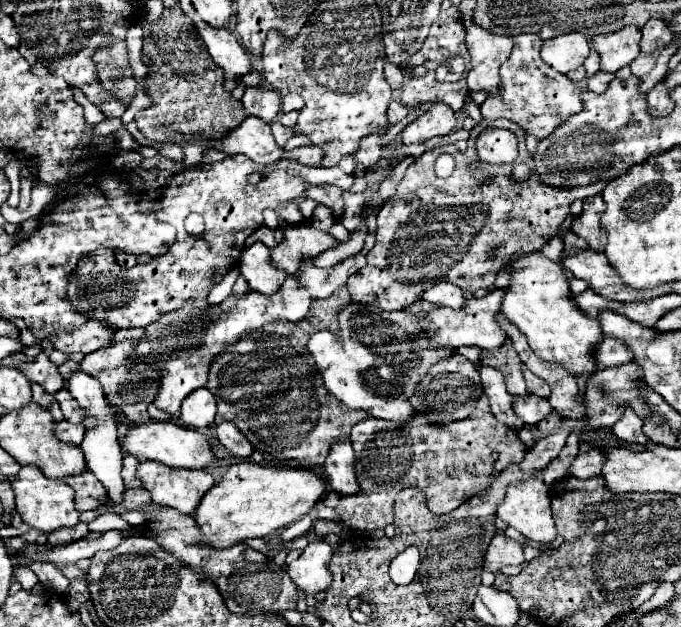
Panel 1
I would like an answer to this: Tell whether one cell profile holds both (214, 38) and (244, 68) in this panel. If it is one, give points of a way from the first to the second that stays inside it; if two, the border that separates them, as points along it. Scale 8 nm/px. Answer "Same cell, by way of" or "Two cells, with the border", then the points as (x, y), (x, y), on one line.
Same cell, by way of (231, 51)

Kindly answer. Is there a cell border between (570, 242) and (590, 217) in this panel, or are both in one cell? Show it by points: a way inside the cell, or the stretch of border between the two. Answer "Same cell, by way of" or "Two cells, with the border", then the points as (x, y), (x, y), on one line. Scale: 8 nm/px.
Two cells, with the border (571, 230), (573, 233), (575, 233), (575, 235), (582, 237), (589, 244), (590, 248)

